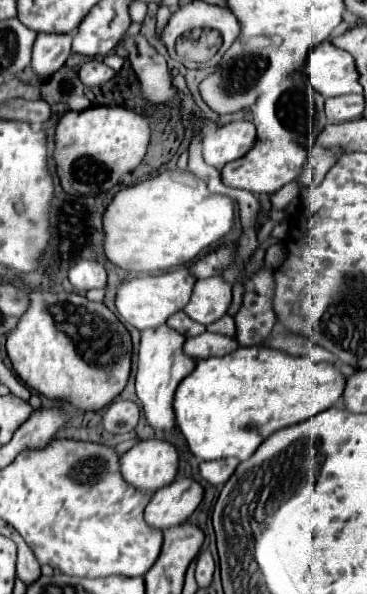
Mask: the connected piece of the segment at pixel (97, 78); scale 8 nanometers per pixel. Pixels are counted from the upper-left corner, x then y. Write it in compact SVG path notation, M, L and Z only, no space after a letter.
M97 59L87 61L87 63L79 69L79 79L81 79L81 83L87 85L87 87L103 85L103 83L107 83L113 75L115 75L115 71L109 69L103 61L97 61Z

